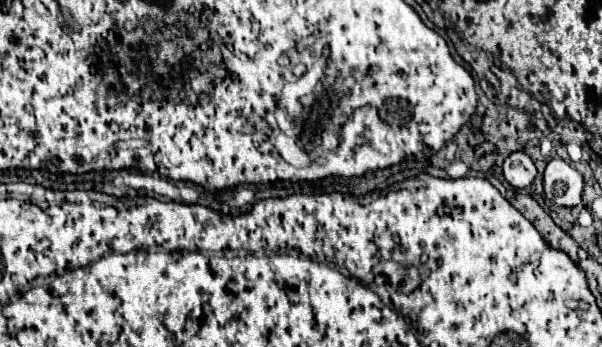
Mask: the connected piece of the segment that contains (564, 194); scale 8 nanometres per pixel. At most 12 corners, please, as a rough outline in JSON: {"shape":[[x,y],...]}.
{"shape":[[552,158],[546,198],[556,206],[582,202],[584,178],[574,164]]}

